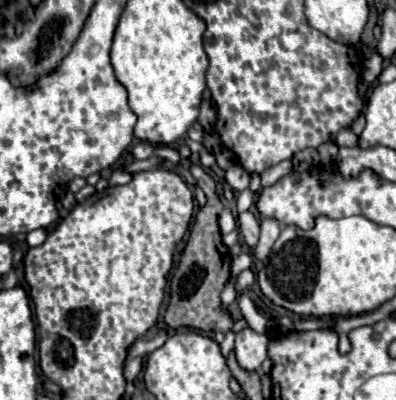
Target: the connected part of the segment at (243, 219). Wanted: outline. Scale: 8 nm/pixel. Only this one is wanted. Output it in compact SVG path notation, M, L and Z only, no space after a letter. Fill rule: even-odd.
M246 211L246 213L240 213L238 215L238 223L240 223L240 231L242 231L242 241L254 249L258 245L258 237L260 237L260 223L258 219Z

